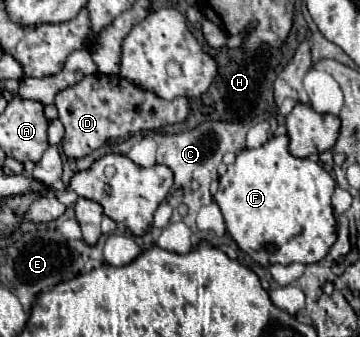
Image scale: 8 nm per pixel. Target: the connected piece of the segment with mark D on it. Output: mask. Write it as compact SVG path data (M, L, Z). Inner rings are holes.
M101 73L89 75L79 83L59 91L55 97L55 107L59 111L59 121L65 127L63 151L69 159L81 159L111 139L127 139L143 131L155 131L165 125L183 123L191 111L187 97L165 101L119 75Z

